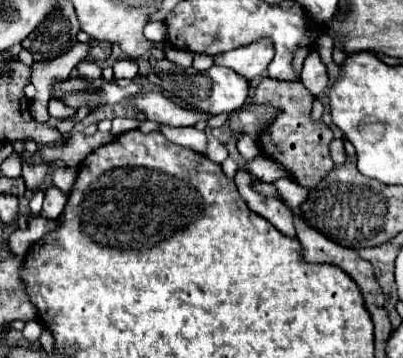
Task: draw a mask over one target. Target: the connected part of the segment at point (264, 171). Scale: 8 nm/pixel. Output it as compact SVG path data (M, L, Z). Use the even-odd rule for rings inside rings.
M261 156L253 158L253 160L247 164L247 170L249 170L255 178L259 178L259 180L263 180L263 182L275 182L277 178L289 176L289 174L285 174L285 170L281 170L281 166L277 166L277 162L269 162L267 158L261 158Z

